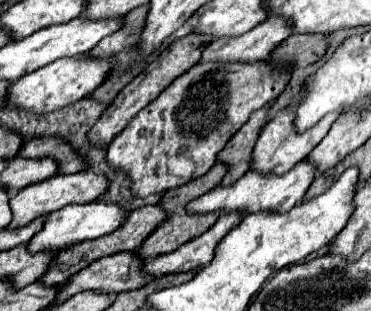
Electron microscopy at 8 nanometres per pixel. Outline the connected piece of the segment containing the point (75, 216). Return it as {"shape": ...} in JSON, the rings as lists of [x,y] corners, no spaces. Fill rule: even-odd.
{"shape":[[[94,200],[88,204],[72,204],[72,206],[64,206],[62,210],[50,212],[46,216],[46,224],[44,228],[28,242],[30,252],[40,252],[40,250],[60,250],[66,248],[70,244],[76,242],[84,242],[84,240],[92,240],[92,238],[100,238],[106,236],[110,232],[114,232],[116,228],[120,228],[126,218],[128,218],[128,210],[124,206],[120,206],[118,202],[110,202],[110,200]]]}

